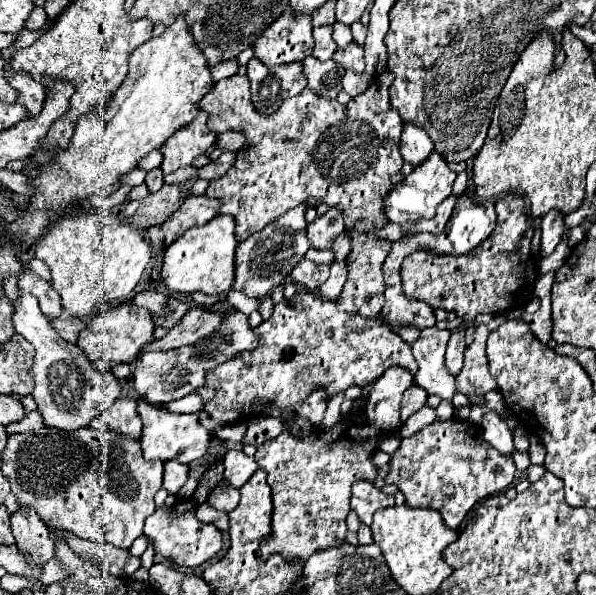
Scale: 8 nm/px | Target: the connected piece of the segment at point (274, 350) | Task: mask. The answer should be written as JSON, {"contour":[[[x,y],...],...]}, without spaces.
{"contour":[[[296,292],[294,298],[276,304],[272,318],[264,320],[256,328],[256,332],[260,334],[260,346],[252,352],[242,352],[234,360],[210,370],[206,376],[206,384],[198,390],[198,394],[204,398],[204,410],[214,422],[236,426],[260,416],[282,416],[286,420],[292,420],[294,412],[288,408],[308,398],[308,394],[316,386],[324,386],[328,396],[332,396],[352,384],[364,388],[376,382],[390,366],[402,366],[416,374],[412,348],[398,334],[394,334],[382,318],[370,320],[356,314],[340,314],[336,302],[322,300],[320,296],[310,292]]]}

